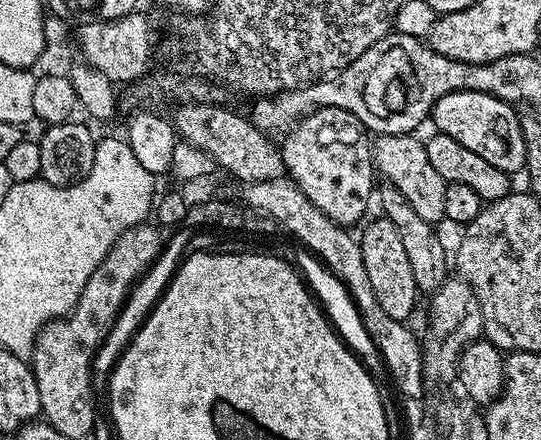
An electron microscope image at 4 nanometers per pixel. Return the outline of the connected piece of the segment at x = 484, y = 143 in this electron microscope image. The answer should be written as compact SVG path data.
M458 90L457 92L449 92L445 96L441 96L432 107L430 121L435 121L434 129L445 136L453 136L453 140L457 140L457 144L469 148L473 152L477 152L477 156L483 157L489 164L494 164L497 168L501 168L501 172L512 176L518 175L519 170L525 167L525 136L521 136L521 124L519 123L519 114L516 107L510 102L503 102L499 98L494 98L491 94L485 92L477 92L476 90Z

